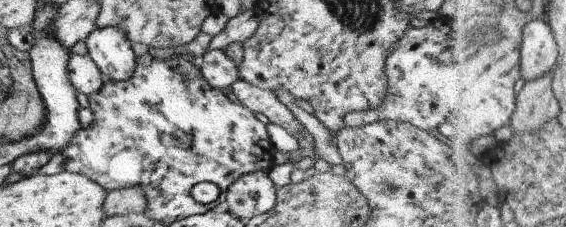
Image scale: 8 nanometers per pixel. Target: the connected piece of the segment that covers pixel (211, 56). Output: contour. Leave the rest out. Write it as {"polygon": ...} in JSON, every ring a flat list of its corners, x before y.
{"polygon":[[207,49,198,59,201,76,210,87,221,90,238,79,238,69,219,49]]}

